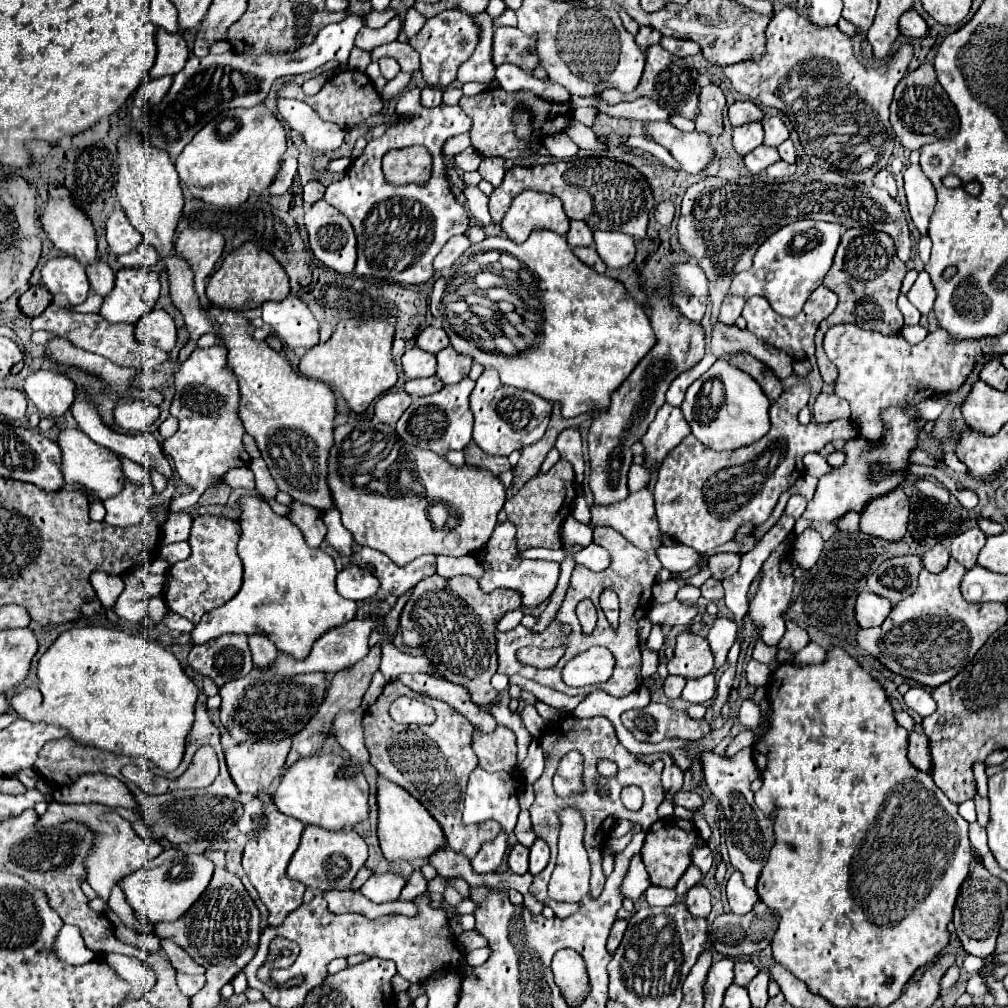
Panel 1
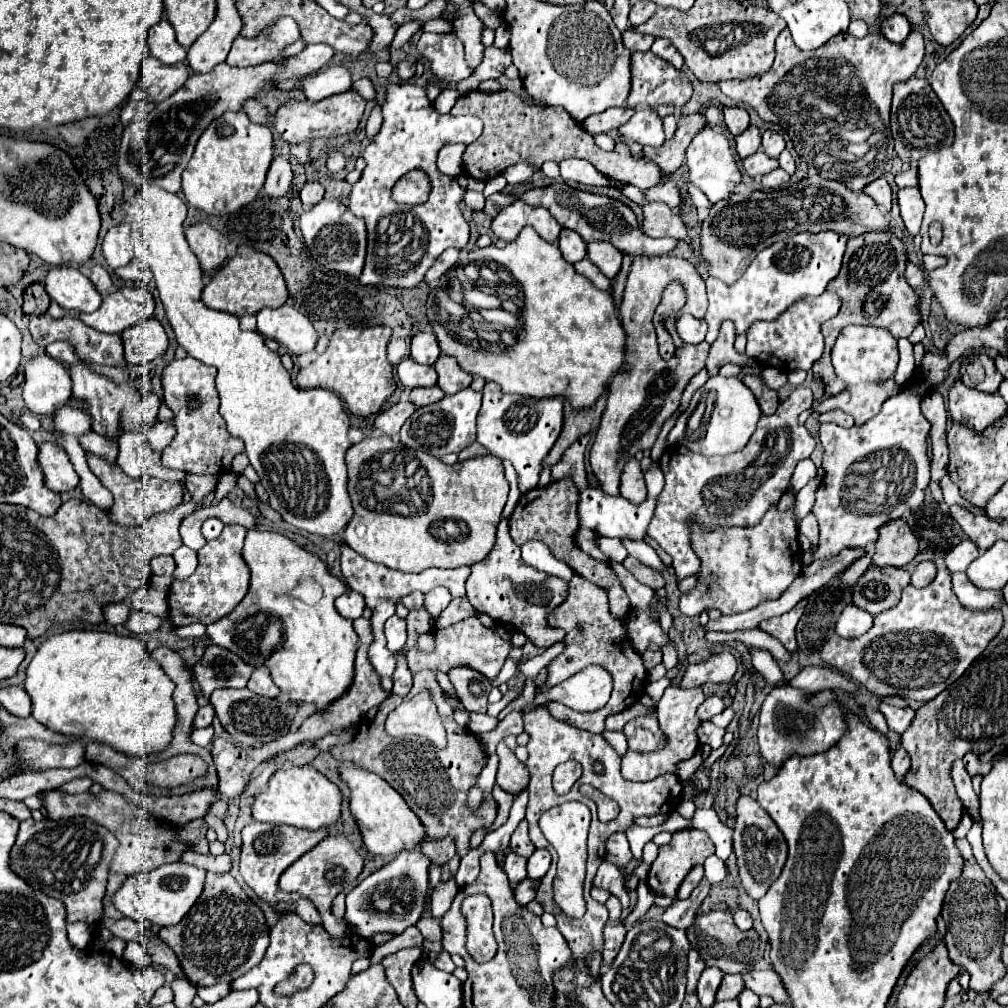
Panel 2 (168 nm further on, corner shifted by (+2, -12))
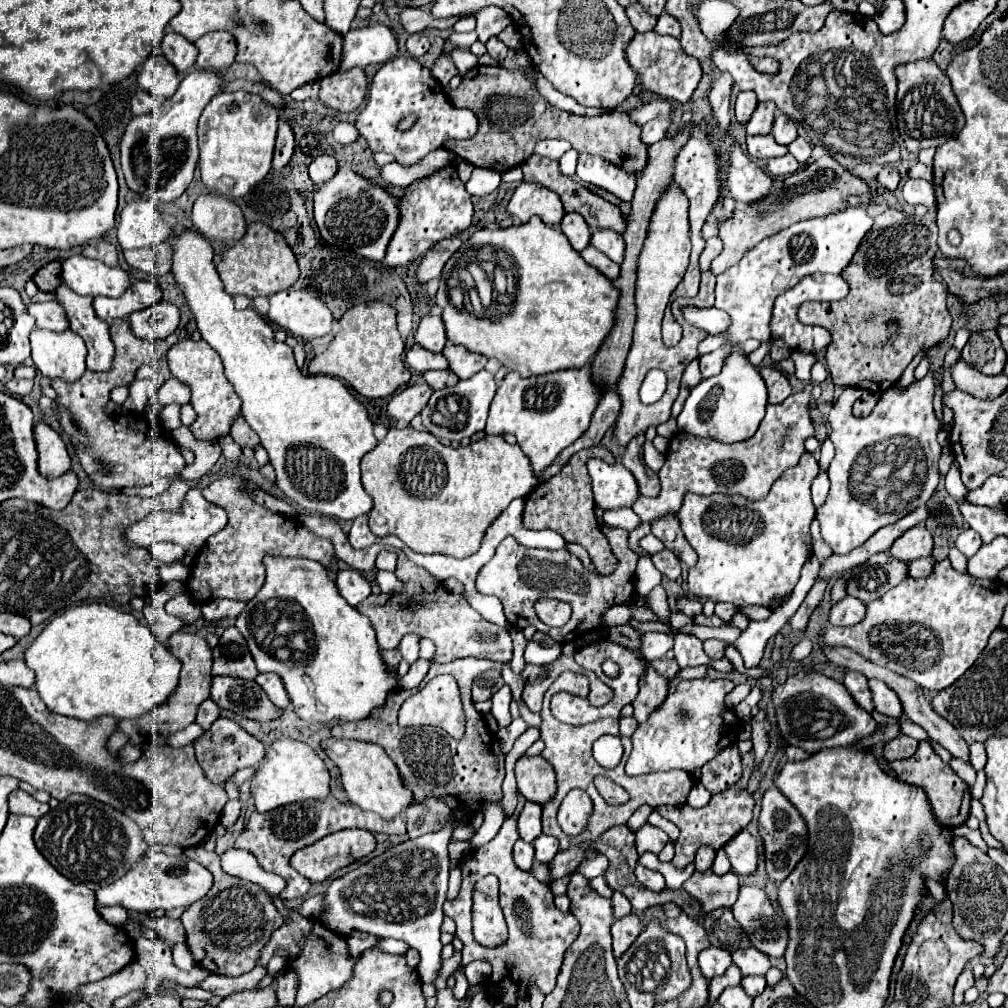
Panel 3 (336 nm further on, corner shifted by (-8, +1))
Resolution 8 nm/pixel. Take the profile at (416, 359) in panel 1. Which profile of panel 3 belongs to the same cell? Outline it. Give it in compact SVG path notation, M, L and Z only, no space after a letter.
M413 344L407 354L405 354L405 360L407 364L417 370L417 372L427 372L427 370L445 370L449 368L449 362L443 354L435 354L435 352L429 352L425 350L423 346L419 344Z

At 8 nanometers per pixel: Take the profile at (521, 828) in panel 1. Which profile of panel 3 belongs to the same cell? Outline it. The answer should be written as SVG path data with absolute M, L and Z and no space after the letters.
M527 802L519 814L519 832L525 842L533 842L541 834L541 806Z

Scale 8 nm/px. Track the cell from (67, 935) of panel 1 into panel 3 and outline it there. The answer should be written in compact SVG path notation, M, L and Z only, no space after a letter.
M151 854L143 856L125 876L115 880L113 884L99 888L97 898L103 906L123 906L133 908L139 912L153 912L155 908L161 910L173 910L173 908L185 908L197 902L203 894L209 892L213 884L211 872L201 866L199 862L187 858L187 856L167 856L167 854Z

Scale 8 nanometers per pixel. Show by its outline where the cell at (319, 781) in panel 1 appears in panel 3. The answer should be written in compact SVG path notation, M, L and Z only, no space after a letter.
M281 738L275 740L267 752L265 760L259 764L257 772L249 780L251 794L255 798L255 808L259 812L269 812L273 808L301 802L309 798L325 798L329 794L329 772L323 760L303 742Z

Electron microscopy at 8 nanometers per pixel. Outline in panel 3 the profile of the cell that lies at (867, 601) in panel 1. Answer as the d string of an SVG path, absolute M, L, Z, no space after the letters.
M845 596L831 608L829 624L831 626L853 626L853 624L859 624L863 616L865 616L865 604L861 600Z

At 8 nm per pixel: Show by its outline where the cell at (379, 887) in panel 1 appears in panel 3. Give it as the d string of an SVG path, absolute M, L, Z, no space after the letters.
M451 810L451 820L447 820L439 832L393 846L367 864L333 880L323 892L323 910L319 914L319 922L345 938L357 930L377 938L397 938L411 944L421 954L421 962L417 966L421 982L435 982L441 970L443 948L439 942L439 926L445 918L443 902L449 876L447 844L457 824L467 822L475 814L477 812Z

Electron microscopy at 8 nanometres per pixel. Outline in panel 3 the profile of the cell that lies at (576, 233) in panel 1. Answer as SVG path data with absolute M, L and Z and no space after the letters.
M565 214L563 220L561 220L561 230L569 238L569 244L577 252L581 252L583 248L589 246L591 230L589 230L587 222L583 220L583 216L579 216L579 214Z

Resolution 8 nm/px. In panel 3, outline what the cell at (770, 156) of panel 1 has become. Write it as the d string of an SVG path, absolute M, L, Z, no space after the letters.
M771 134L747 136L747 152L749 152L749 156L753 156L757 160L769 160L775 156L785 156L787 146L777 144Z

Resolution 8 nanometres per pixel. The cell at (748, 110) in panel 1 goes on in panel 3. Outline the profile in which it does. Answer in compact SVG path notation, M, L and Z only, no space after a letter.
M739 92L737 102L735 102L735 118L739 124L747 124L751 114L757 108L757 96L755 92Z

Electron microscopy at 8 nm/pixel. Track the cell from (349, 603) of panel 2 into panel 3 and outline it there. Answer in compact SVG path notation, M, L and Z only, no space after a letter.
M351 568L339 572L335 584L337 584L341 596L351 606L357 606L359 602L363 602L371 594L371 586L365 580L365 576L361 572L357 572L357 570L351 570Z

